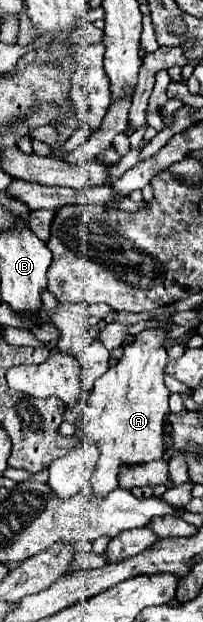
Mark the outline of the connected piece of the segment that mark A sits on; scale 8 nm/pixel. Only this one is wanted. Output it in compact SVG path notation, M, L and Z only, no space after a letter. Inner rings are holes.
M167 327L149 329L137 335L133 345L125 347L123 357L115 367L95 381L95 389L83 411L85 437L99 447L99 461L91 477L93 495L103 499L119 487L119 473L127 465L159 461L163 455L163 423L169 411L169 389L163 383L167 351L163 343Z

